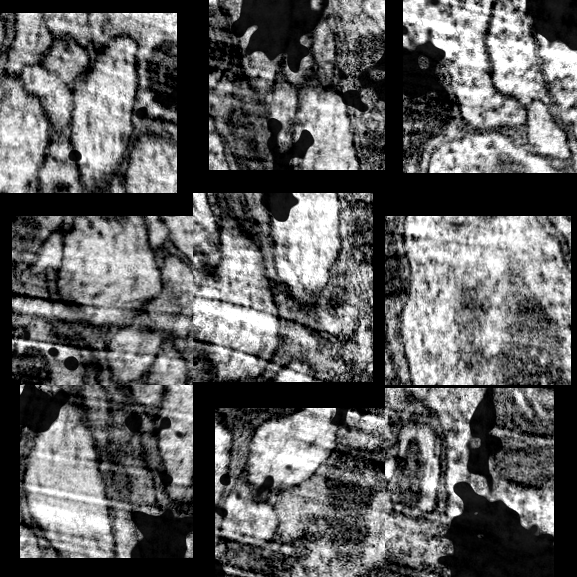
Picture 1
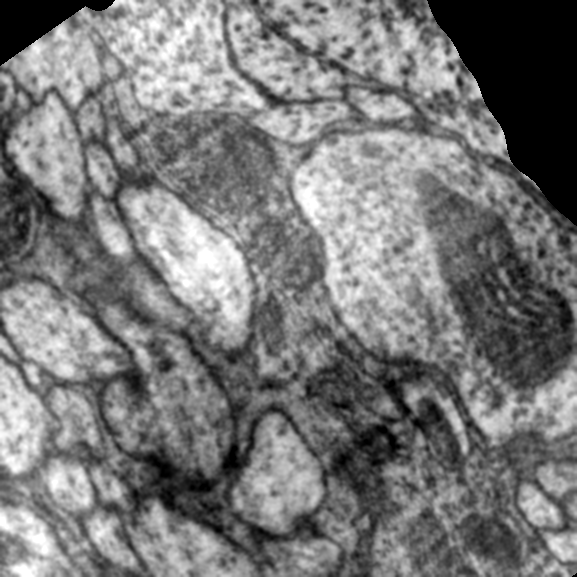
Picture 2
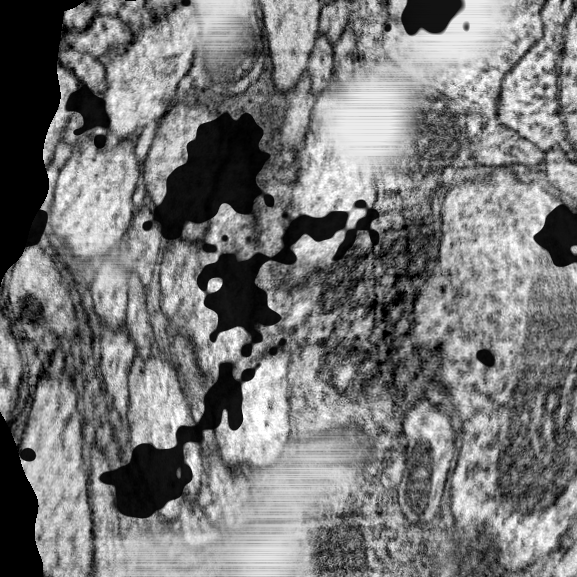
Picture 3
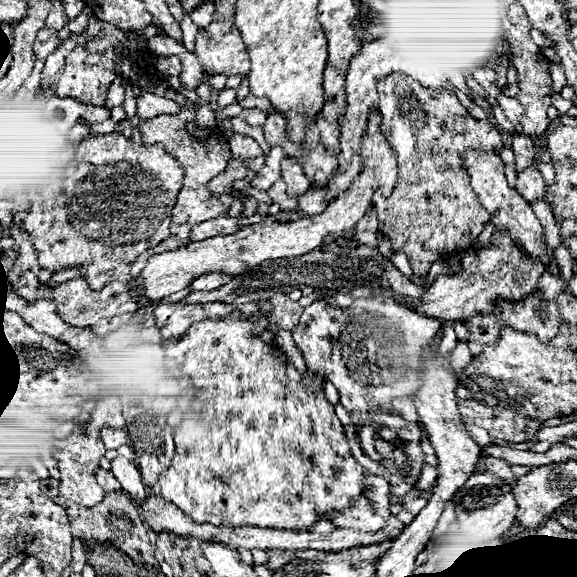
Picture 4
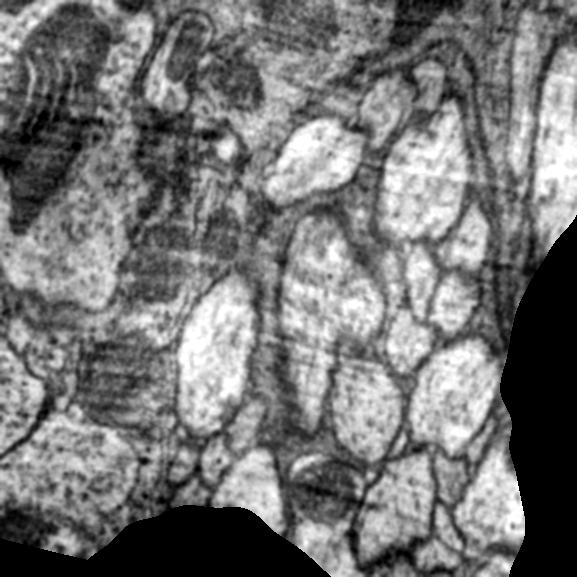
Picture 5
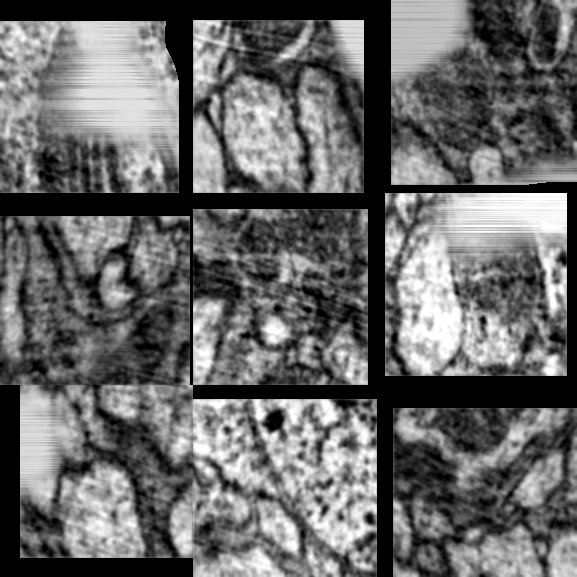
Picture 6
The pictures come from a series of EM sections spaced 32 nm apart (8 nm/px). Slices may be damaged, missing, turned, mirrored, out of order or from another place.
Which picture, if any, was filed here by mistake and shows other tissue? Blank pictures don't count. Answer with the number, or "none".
4

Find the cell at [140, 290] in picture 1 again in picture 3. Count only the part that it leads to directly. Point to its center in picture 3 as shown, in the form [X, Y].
[95, 201]

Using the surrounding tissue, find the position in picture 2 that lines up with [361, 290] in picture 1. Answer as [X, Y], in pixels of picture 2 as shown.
[291, 313]

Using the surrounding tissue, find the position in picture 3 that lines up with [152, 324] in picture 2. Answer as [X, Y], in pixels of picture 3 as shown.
[244, 224]

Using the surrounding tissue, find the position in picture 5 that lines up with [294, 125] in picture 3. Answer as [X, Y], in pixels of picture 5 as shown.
[253, 408]

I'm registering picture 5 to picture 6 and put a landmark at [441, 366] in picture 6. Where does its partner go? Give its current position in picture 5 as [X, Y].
[211, 298]

